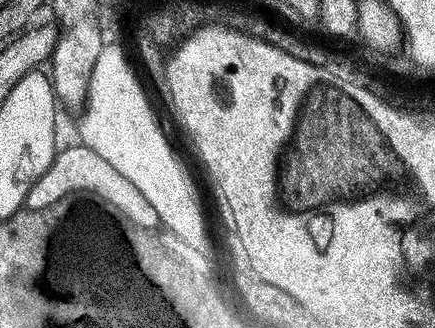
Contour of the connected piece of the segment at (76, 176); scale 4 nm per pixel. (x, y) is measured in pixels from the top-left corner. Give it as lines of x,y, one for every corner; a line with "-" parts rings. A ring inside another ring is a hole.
76,142
73,148
61,147
55,158
50,162
46,174
34,182
30,190
26,204
28,208
45,208
62,198
73,194
91,194
101,200
105,200
112,208
117,208
134,226
139,228
155,229
160,224
158,214
150,202
146,202
142,190
130,182
130,178
122,178
102,154
94,154
94,150
85,148
83,143

